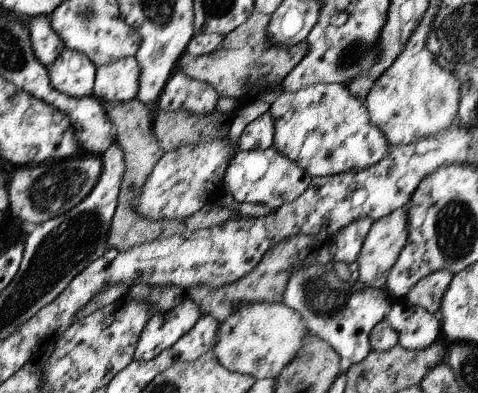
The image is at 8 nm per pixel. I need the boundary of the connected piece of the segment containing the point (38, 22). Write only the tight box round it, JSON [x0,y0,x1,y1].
[26,16,66,66]

